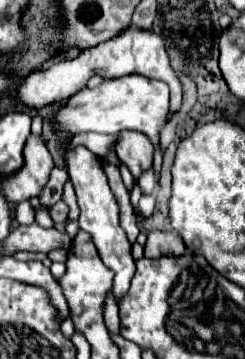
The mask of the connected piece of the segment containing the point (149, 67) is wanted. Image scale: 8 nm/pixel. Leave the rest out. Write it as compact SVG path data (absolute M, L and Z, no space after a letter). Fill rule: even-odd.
M130 25L126 29L126 33L120 33L118 37L112 37L106 43L98 43L94 47L88 47L88 49L80 51L80 55L76 59L56 63L46 71L32 73L32 75L24 77L22 83L20 83L20 91L18 91L18 101L24 103L30 109L40 109L42 105L48 105L52 101L68 99L74 93L78 93L88 83L88 79L96 73L102 75L104 79L116 79L116 77L124 77L124 75L130 75L130 73L144 75L148 79L160 79L160 81L168 83L168 87L170 87L170 95L172 95L170 113L180 109L182 83L180 83L178 75L174 73L174 69L170 67L168 53L164 49L162 37L158 37L156 33L150 33L150 31L138 31L134 25Z

